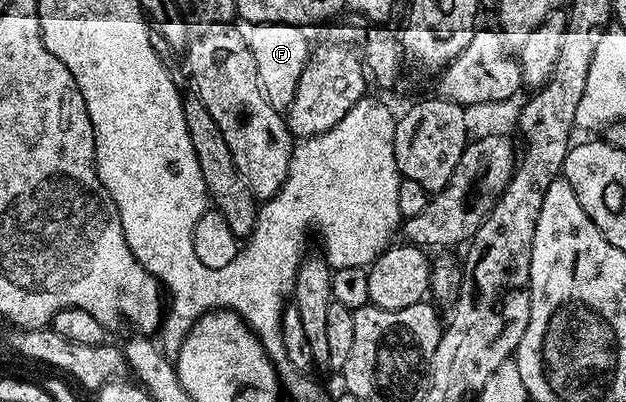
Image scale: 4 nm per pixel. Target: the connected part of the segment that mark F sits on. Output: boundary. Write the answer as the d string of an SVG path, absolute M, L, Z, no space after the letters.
M243 23L241 30L244 42L248 42L248 50L256 60L256 74L268 102L276 111L285 113L296 94L300 74L304 74L304 66L310 61L312 45L306 37L307 29L291 24Z

